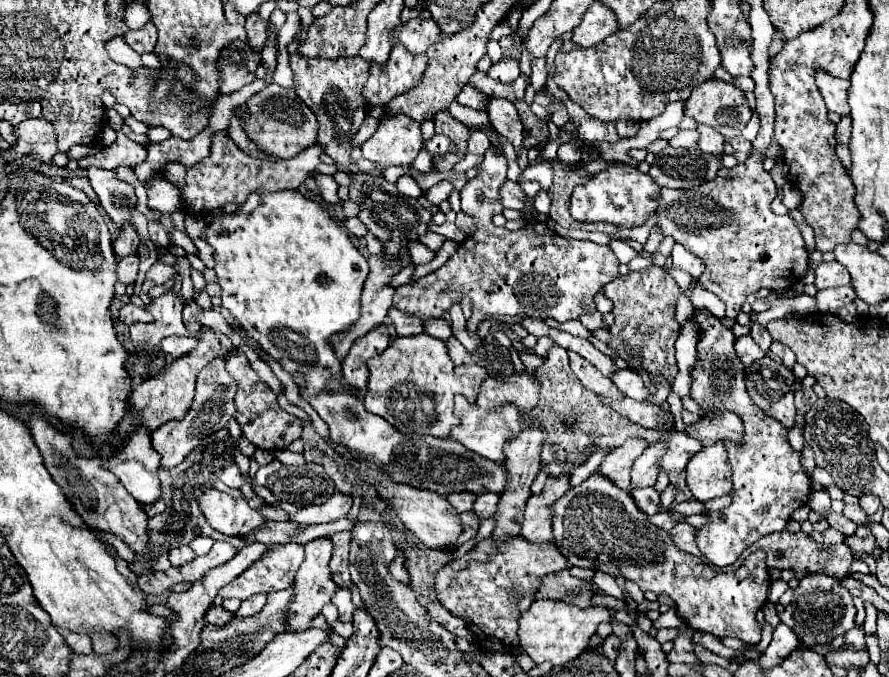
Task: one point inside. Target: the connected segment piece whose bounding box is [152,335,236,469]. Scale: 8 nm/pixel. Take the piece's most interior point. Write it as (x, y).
(213, 406)

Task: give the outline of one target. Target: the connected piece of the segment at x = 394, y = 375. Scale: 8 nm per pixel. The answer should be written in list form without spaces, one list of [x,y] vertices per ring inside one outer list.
[[[426,333],[412,337],[396,337],[384,353],[368,359],[370,379],[364,407],[384,417],[400,433],[420,433],[434,437],[448,437],[450,429],[458,423],[454,417],[454,395],[464,395],[476,401],[480,383],[488,377],[484,367],[464,365],[456,367],[450,361],[444,341]]]

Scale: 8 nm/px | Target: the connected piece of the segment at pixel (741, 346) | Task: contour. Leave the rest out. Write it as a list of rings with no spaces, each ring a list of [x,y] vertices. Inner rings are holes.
[[[750,335],[738,337],[738,339],[736,339],[734,349],[736,349],[738,359],[740,359],[744,365],[754,363],[754,359],[762,359],[762,357],[764,357],[764,353],[760,351],[760,347],[754,343],[754,339],[752,339]]]

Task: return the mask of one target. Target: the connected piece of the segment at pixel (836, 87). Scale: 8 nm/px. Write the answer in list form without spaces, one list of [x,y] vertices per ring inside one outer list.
[[[822,69],[816,71],[816,85],[826,101],[826,107],[838,115],[848,115],[850,105],[848,105],[848,87],[850,81],[832,77],[830,73],[824,73]]]

